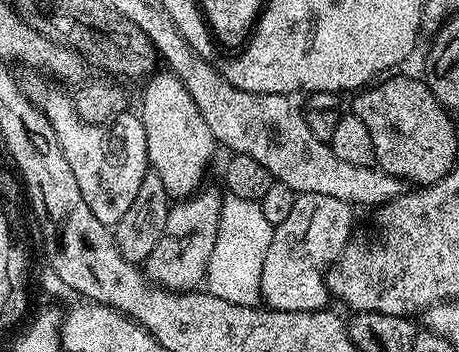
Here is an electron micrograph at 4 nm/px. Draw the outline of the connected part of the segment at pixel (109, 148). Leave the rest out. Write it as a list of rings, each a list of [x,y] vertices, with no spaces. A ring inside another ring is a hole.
[[[37,77],[27,87],[29,100],[51,121],[55,137],[59,137],[59,145],[63,145],[63,157],[67,157],[71,173],[75,173],[75,185],[79,185],[79,193],[83,193],[83,201],[87,201],[91,213],[106,225],[116,225],[123,213],[131,209],[131,201],[135,201],[135,193],[139,193],[145,172],[150,170],[147,137],[140,118],[126,113],[108,123],[84,123],[75,113],[72,98],[61,91],[49,91],[44,81]]]

